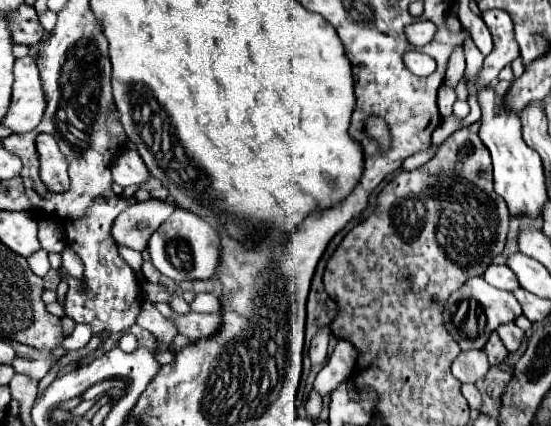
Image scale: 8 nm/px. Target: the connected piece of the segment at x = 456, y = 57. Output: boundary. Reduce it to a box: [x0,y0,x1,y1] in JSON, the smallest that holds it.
[445,46,465,86]

